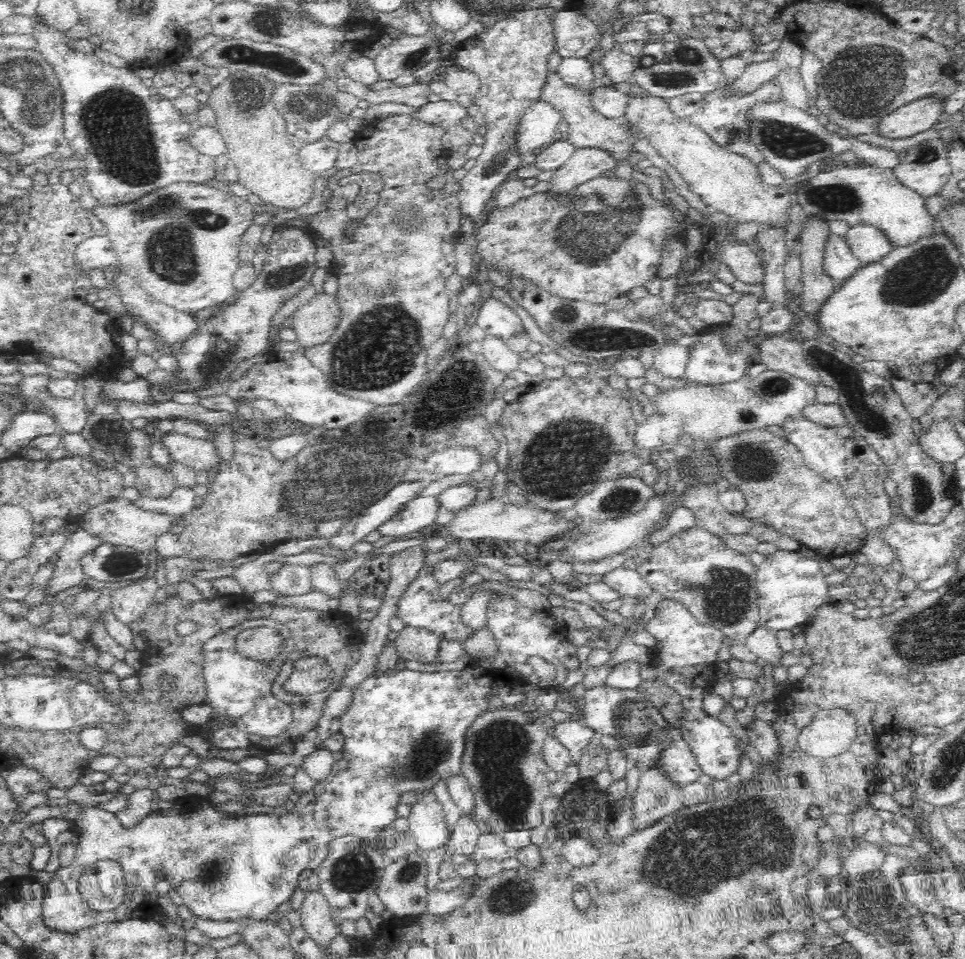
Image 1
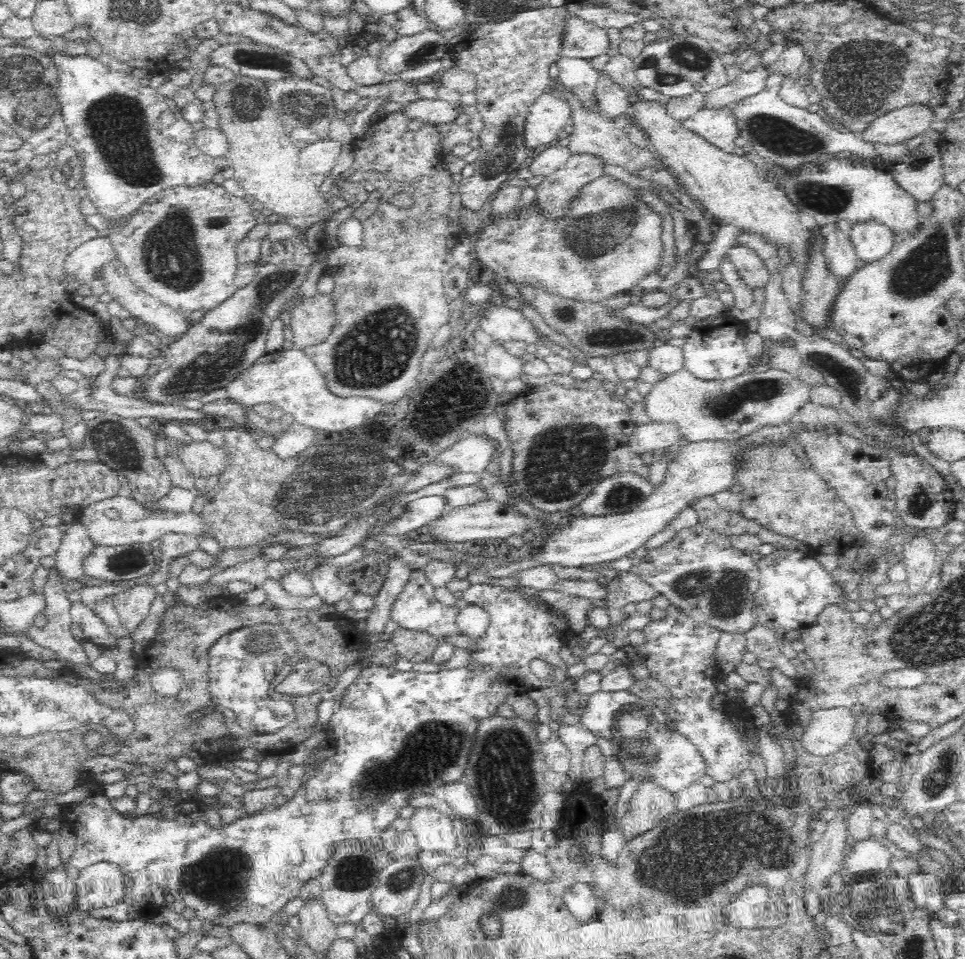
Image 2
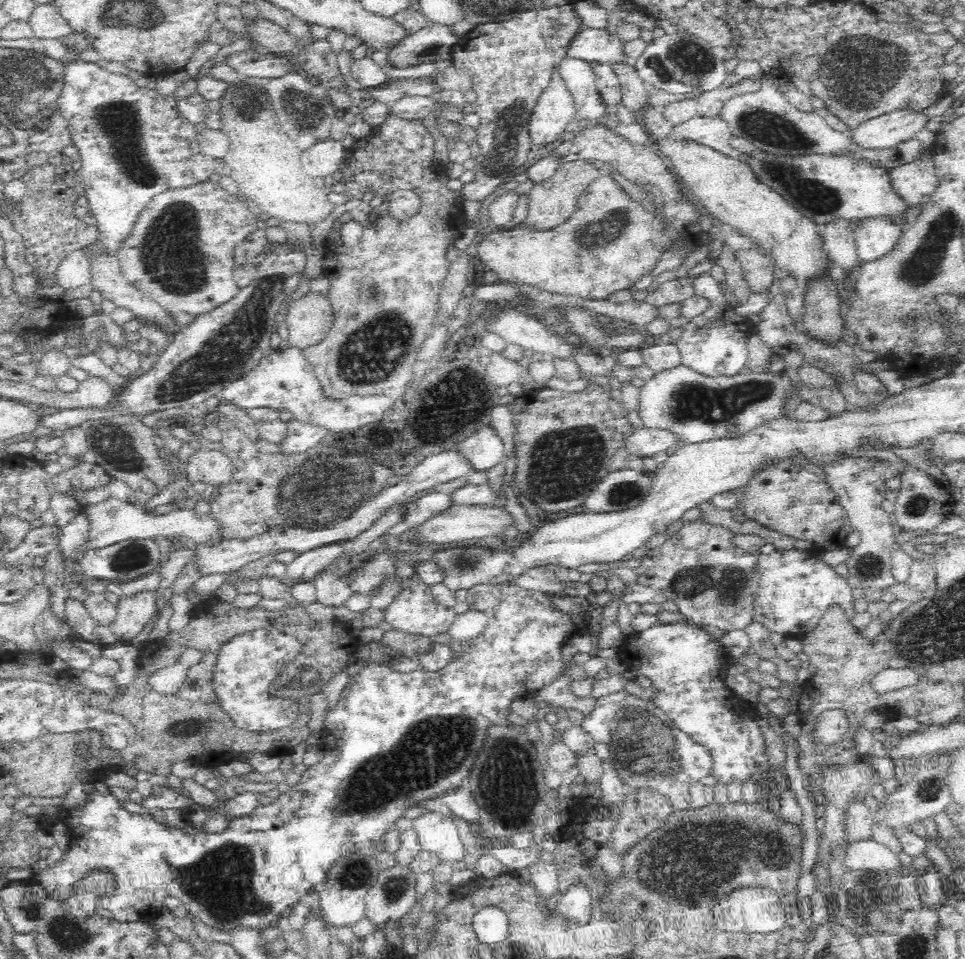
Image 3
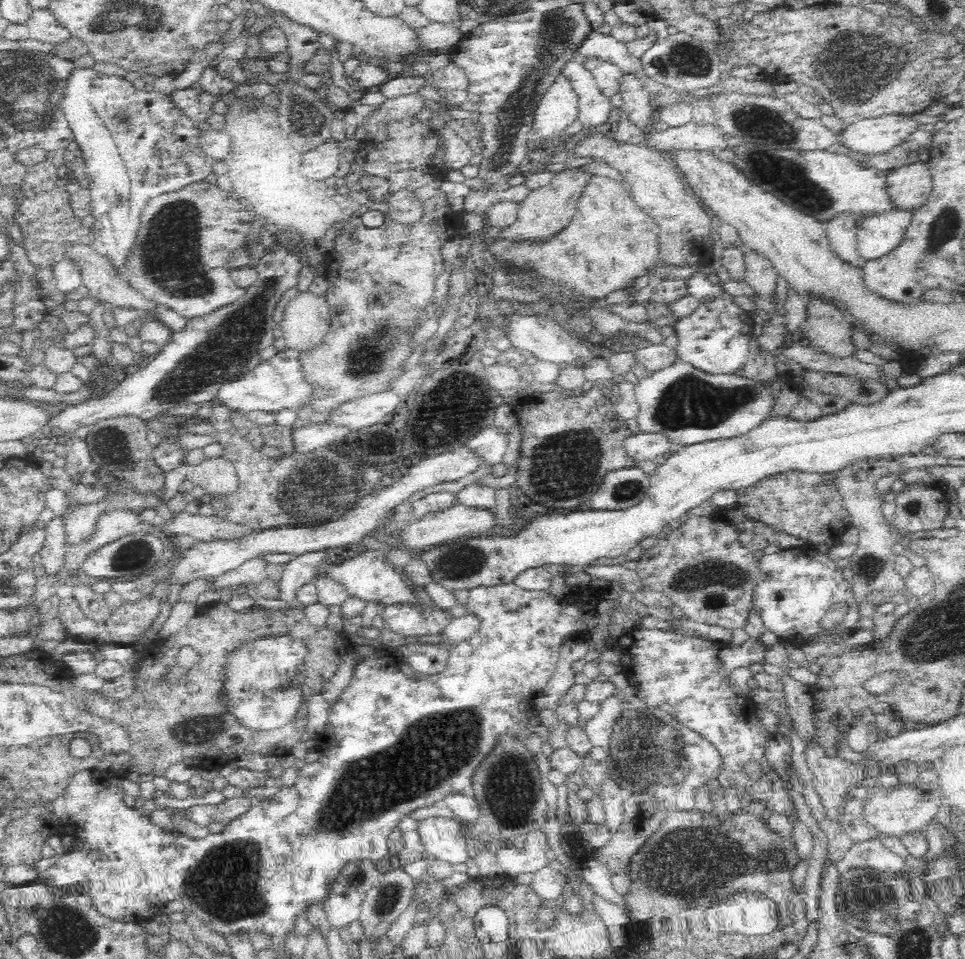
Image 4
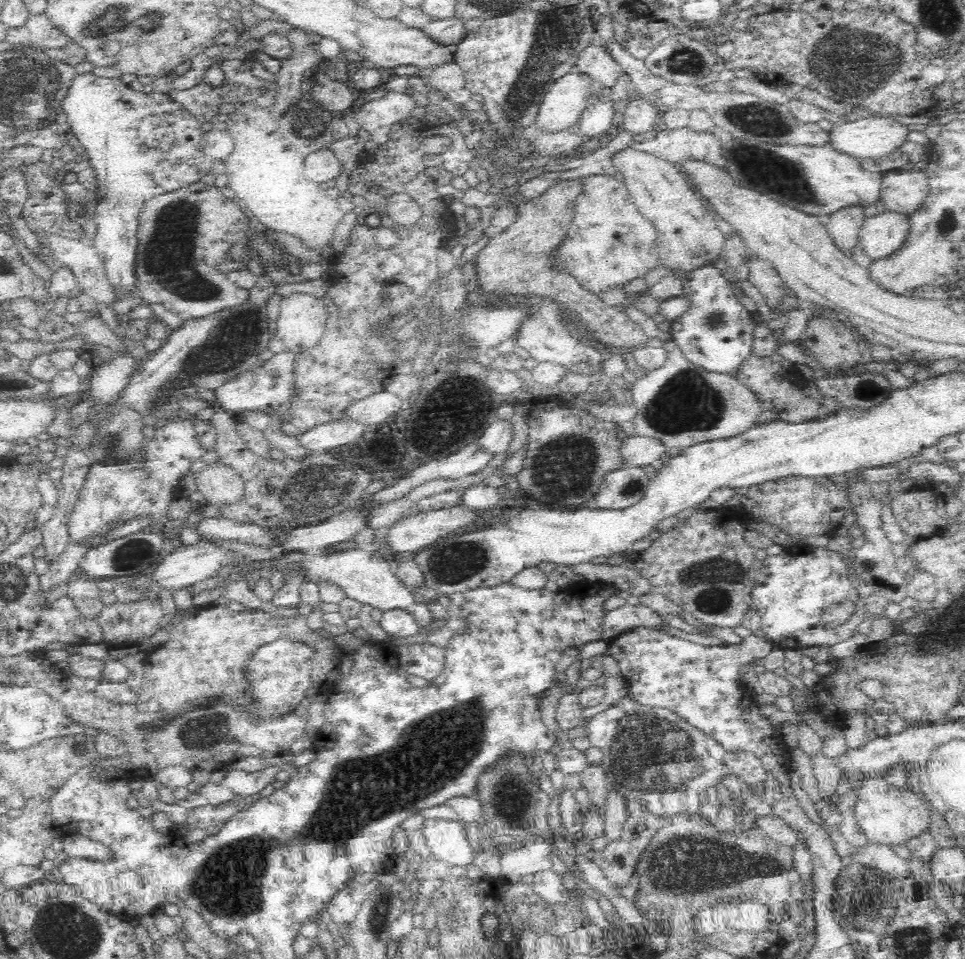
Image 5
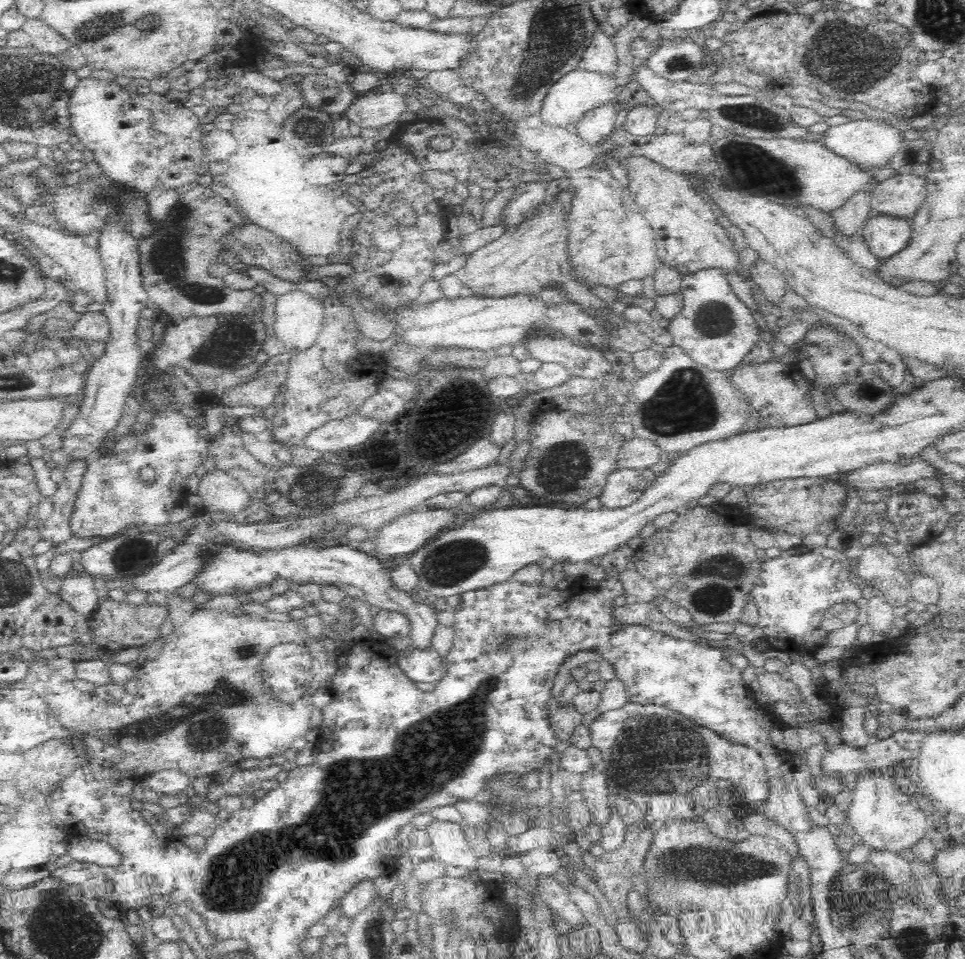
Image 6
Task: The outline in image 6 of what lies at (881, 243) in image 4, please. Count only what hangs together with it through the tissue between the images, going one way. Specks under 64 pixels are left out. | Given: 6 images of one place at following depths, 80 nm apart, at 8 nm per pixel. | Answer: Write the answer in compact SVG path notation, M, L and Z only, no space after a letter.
M870 216L862 232L870 251L882 260L904 251L912 235L911 222L888 216Z

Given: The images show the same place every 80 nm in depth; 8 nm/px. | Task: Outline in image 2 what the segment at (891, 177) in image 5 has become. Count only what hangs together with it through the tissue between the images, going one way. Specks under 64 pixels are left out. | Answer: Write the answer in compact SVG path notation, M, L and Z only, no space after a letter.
M936 144L914 148L902 164L889 166L894 181L916 203L931 202L934 194L942 187L940 154Z

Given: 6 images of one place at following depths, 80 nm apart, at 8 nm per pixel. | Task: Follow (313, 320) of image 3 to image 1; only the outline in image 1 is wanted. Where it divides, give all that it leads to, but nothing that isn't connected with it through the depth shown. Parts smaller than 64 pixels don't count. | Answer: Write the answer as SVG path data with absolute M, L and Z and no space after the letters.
M316 294L290 317L292 328L296 331L296 342L304 349L328 342L338 326L339 316L335 295Z

